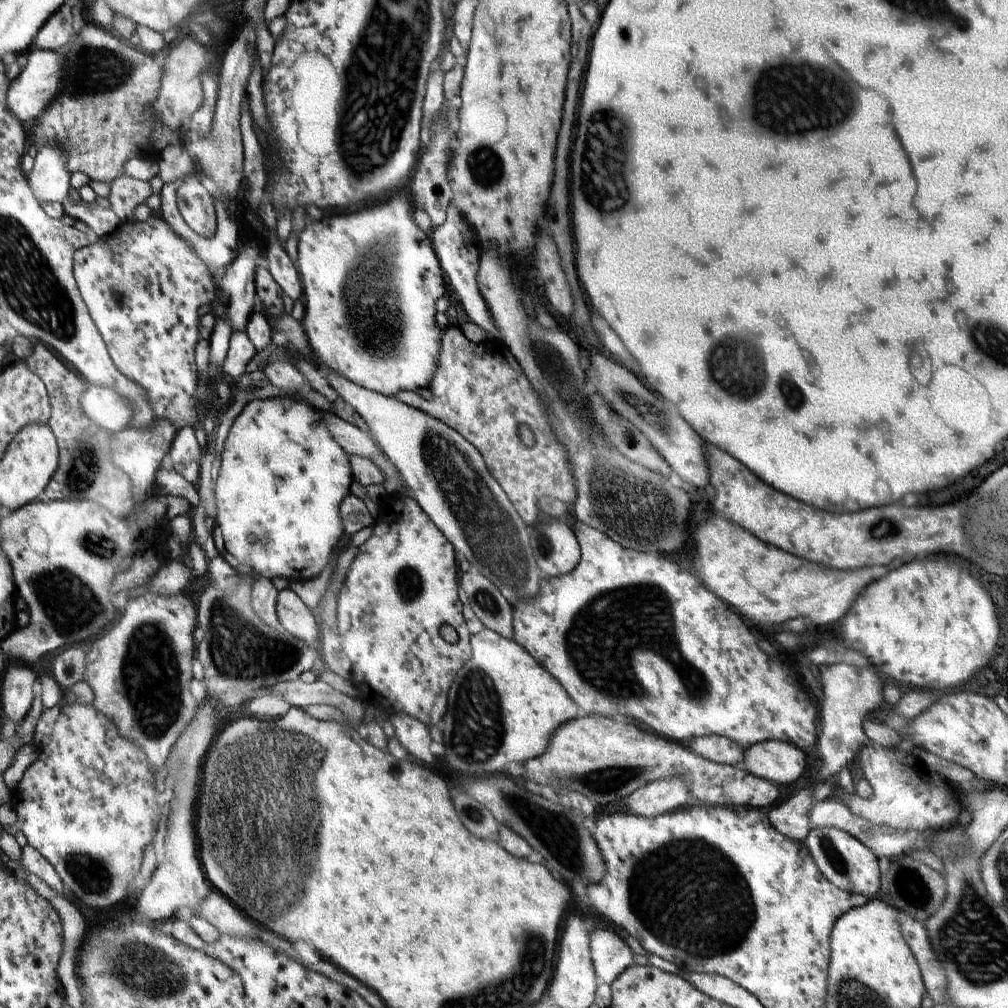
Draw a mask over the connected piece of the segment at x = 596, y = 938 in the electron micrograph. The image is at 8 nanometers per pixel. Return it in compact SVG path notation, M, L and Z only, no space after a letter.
M592 930L590 950L598 984L610 984L625 968L634 964L635 952L612 930Z

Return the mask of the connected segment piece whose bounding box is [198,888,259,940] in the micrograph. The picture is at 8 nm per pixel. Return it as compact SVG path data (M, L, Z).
M212 888L208 898L202 900L198 917L207 920L218 932L228 936L246 936L258 940L258 926L249 924L248 918L238 912L236 906L230 904L226 896Z

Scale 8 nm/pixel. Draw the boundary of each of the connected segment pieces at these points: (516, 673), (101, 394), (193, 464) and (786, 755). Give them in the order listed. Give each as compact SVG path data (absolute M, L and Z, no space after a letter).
M483 629L470 637L470 644L472 658L457 672L448 692L448 712L444 716L445 727L442 731L442 744L446 746L443 756L446 756L450 766L454 766L454 770L458 772L505 774L504 766L510 762L522 764L526 760L542 756L546 752L548 740L552 738L552 732L558 726L576 720L581 713L574 700L560 686L560 682L514 640L508 640L493 630Z
M89 385L80 398L80 406L82 412L102 430L115 433L130 427L130 402L106 386Z
M186 426L177 431L172 448L166 456L166 463L174 472L178 472L182 478L194 485L198 486L200 482L200 456L202 456L202 448L194 434L195 426Z
M771 740L743 750L742 768L777 785L796 782L808 769L806 754L793 743Z

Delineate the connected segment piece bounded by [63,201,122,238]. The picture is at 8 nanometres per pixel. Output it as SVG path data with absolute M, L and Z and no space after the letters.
M69 201L63 205L63 214L88 225L97 238L109 236L122 226L120 218L111 209L102 208L95 202L77 204Z

